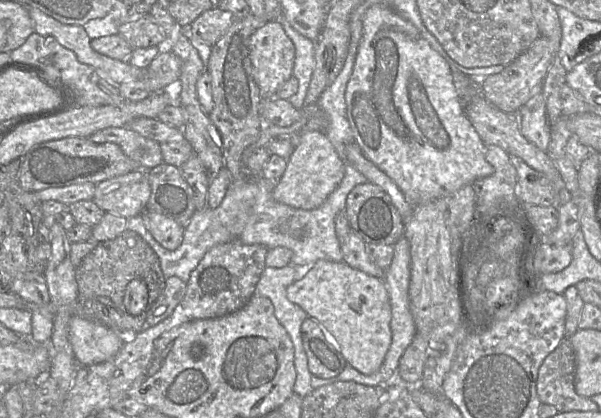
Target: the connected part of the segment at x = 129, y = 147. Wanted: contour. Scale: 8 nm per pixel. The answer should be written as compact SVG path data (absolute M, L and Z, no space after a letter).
M109 127L93 133L89 139L96 144L115 143L140 169L148 171L163 163L160 144L145 138L128 127Z

